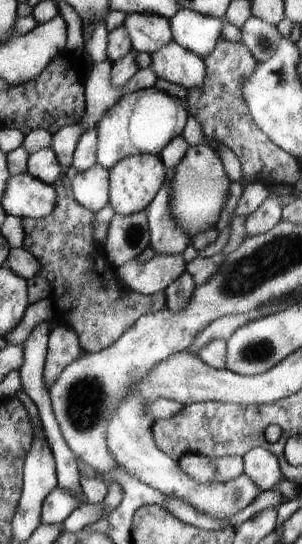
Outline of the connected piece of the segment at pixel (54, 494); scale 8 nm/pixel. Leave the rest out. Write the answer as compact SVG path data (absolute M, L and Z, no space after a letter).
M57 486L43 500L41 523L63 524L71 513L81 505L79 500L77 495L73 496L69 491L62 490Z

